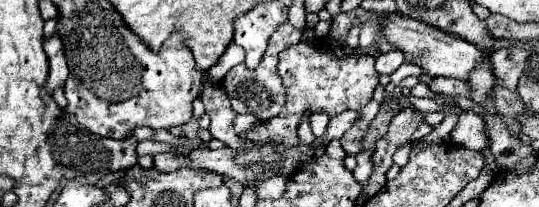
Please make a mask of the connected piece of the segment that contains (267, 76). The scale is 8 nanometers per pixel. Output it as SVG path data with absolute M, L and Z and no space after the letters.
M283 23L279 25L279 29L271 35L269 39L269 47L267 47L267 53L263 55L261 63L257 69L247 69L245 63L241 65L235 65L223 79L223 87L227 89L229 97L231 97L231 105L237 113L253 113L257 117L261 117L263 121L265 119L271 119L271 117L277 117L285 105L285 87L283 87L283 81L277 73L277 61L279 61L279 53L283 53L283 49L287 47L293 47L301 41L301 33L297 29L293 29L293 25L289 23Z

